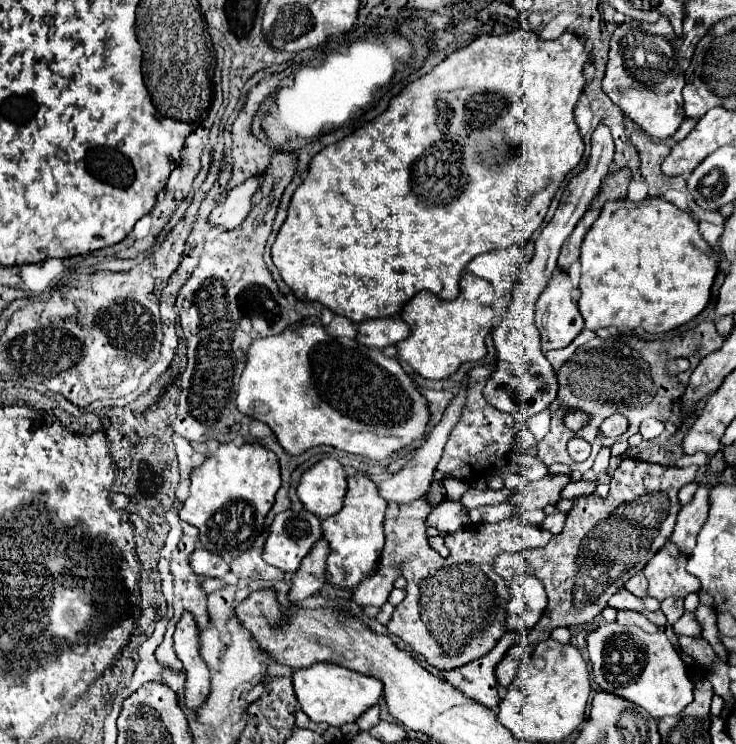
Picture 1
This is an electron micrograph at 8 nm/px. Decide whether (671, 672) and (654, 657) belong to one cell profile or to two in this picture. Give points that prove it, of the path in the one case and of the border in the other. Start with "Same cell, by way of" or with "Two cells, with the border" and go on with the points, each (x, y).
Same cell, by way of (673, 668)

